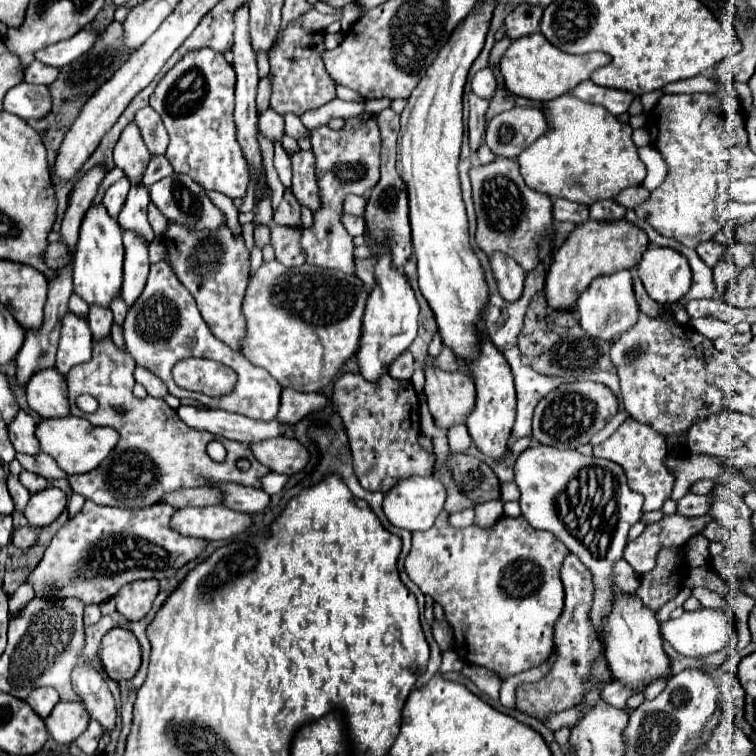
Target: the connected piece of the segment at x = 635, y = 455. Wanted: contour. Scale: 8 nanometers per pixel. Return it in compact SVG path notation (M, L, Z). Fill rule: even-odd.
M629 417L623 425L619 425L619 429L607 441L599 443L597 447L593 447L593 455L595 457L605 457L609 461L615 461L625 469L627 479L629 479L629 487L645 497L643 511L661 509L665 499L671 497L675 479L663 465L663 459L667 455L665 437L659 435L657 431L653 431L649 425L641 425L641 423L637 423L637 421L633 421Z

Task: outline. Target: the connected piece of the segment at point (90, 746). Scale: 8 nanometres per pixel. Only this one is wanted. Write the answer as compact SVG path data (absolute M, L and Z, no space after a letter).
M91 719L87 731L85 731L81 737L77 737L77 745L79 745L87 755L93 755L95 749L97 749L97 743L99 743L99 739L101 739L101 735L103 735L101 723Z

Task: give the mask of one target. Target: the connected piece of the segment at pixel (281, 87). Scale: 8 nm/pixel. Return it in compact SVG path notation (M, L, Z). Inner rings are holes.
M303 17L291 21L281 39L269 49L269 77L271 77L271 109L281 117L293 113L301 117L305 111L317 109L337 97L337 83L329 77L325 65L321 65L321 53L325 51L325 33L309 31L303 27Z

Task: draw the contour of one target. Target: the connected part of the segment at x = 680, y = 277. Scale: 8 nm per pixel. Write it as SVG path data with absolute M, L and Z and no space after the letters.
M649 245L635 275L643 281L647 293L657 301L671 305L681 299L691 285L689 263L675 249L657 249Z

